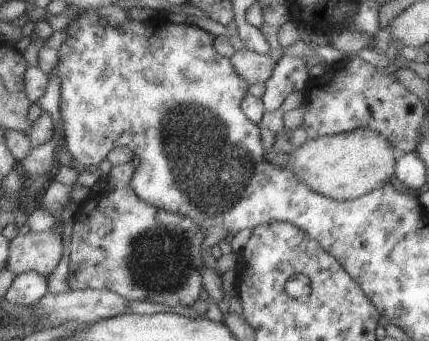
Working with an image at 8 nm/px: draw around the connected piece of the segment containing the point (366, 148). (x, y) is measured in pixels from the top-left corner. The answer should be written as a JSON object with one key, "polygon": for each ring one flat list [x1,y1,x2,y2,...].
{"polygon":[[365,127,330,137,309,138,300,148,294,147,289,153,287,166,293,167,300,181,305,182,316,193,324,194,338,201,346,201,370,193,396,176,397,157,394,146,385,135]]}

